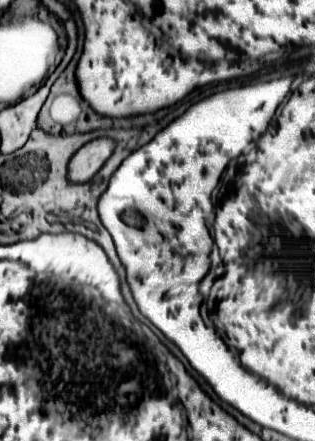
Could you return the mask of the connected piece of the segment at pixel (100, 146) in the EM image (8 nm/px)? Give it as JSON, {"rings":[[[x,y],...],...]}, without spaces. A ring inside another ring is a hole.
{"rings":[[[98,138],[98,140],[84,144],[70,158],[66,178],[70,182],[76,182],[76,184],[88,182],[102,168],[102,164],[110,158],[112,148],[114,148],[114,142],[110,138]]]}

